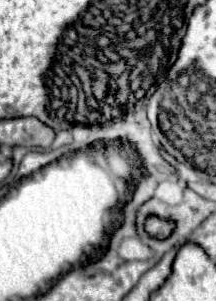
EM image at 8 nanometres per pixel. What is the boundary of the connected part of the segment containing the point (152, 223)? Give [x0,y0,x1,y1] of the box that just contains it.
[145,217,173,239]

